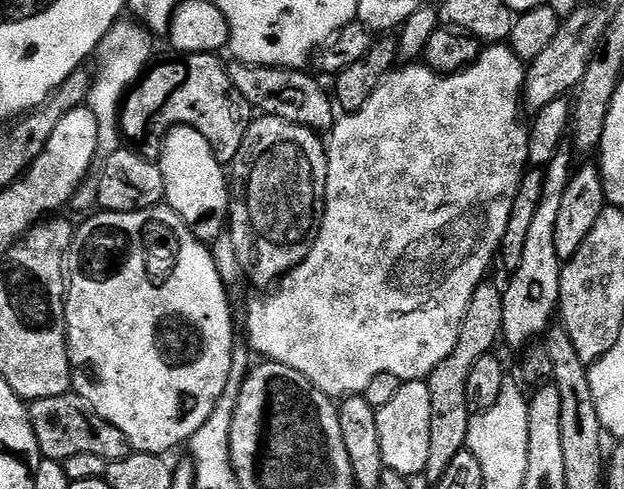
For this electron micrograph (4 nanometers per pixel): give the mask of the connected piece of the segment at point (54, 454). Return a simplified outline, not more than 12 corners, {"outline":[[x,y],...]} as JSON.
{"outline":[[76,393],[29,408],[43,459],[132,453],[112,421]]}

